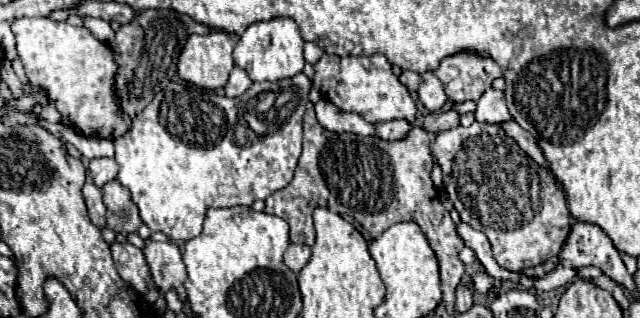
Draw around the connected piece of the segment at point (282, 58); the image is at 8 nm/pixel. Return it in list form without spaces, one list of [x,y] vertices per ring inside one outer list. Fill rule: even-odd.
[[[272,18],[268,22],[252,24],[238,40],[234,48],[234,62],[248,72],[254,82],[276,82],[284,78],[292,78],[302,72],[304,56],[302,56],[302,34],[298,24],[292,18]]]

